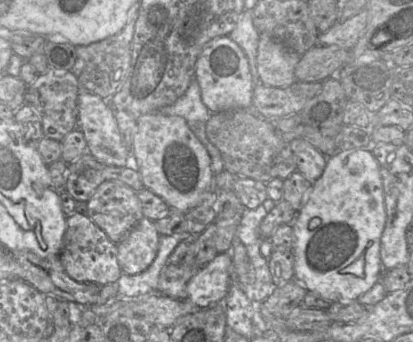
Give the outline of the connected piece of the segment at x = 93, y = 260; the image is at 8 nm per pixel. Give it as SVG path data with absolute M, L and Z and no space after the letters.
M74 212L66 217L67 229L59 258L66 273L77 282L115 283L122 274L117 259L117 244L87 214Z

